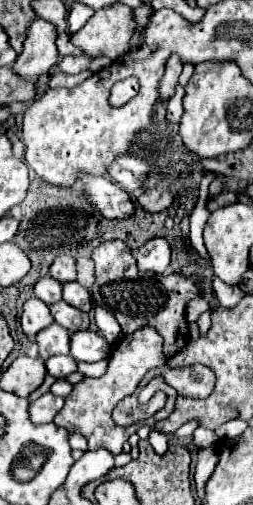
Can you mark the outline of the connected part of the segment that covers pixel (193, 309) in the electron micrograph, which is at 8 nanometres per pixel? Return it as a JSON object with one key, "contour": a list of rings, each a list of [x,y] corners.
{"contour":[[[200,291],[200,295],[198,295],[198,299],[192,299],[190,303],[188,303],[188,307],[186,307],[186,321],[188,323],[194,323],[204,311],[208,311],[210,307],[208,307],[208,301],[206,301],[206,297],[202,295],[202,291]]]}

